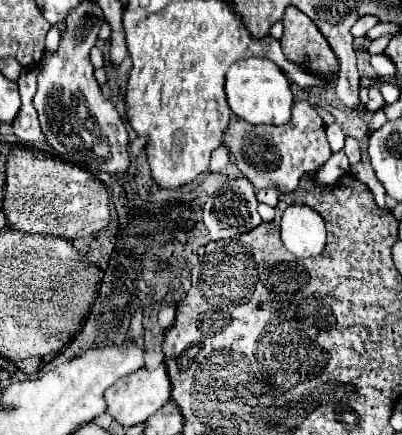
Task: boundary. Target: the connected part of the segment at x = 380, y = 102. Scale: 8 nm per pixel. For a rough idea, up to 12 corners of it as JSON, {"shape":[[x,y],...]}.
{"shape":[[376,87],[368,95],[368,111],[374,113],[384,107],[384,99]]}

